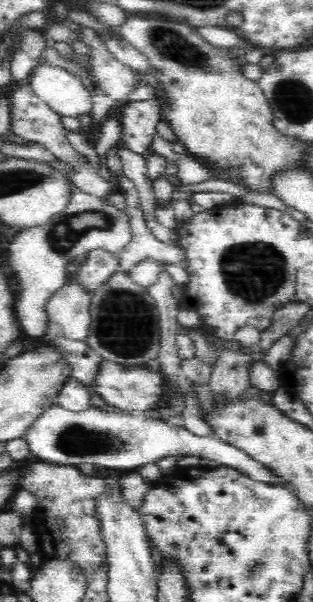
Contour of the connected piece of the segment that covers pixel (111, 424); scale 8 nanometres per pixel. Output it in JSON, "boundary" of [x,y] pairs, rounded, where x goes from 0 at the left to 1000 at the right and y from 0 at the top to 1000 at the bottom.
{"boundary":[[[195,673],[157,676],[115,694],[77,726],[99,752],[131,766],[208,774],[297,771],[316,781],[425,781],[498,769],[530,757],[636,757],[690,764],[703,772],[751,779],[802,797],[853,806],[927,809],[920,801],[789,751],[700,731],[693,724],[642,726],[594,711],[550,706],[530,696],[444,694],[383,679],[291,676],[268,683],[224,683]]]}

